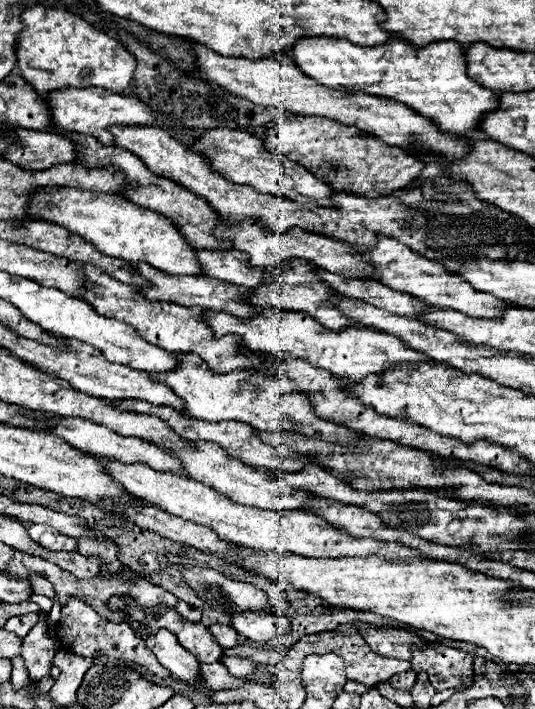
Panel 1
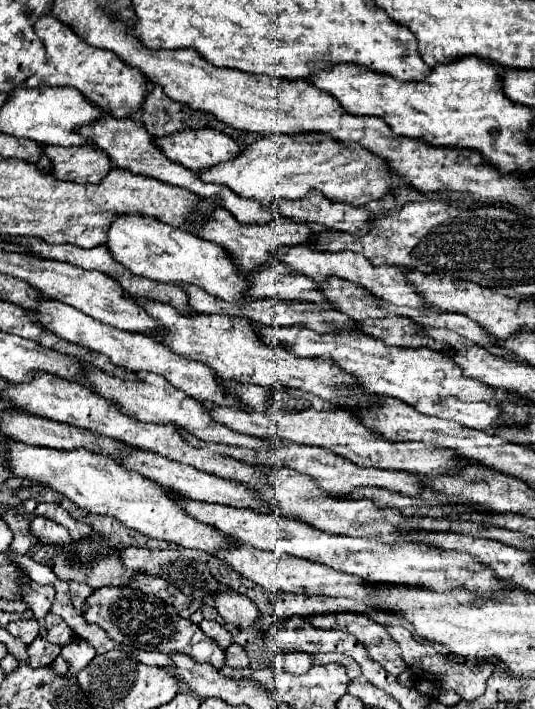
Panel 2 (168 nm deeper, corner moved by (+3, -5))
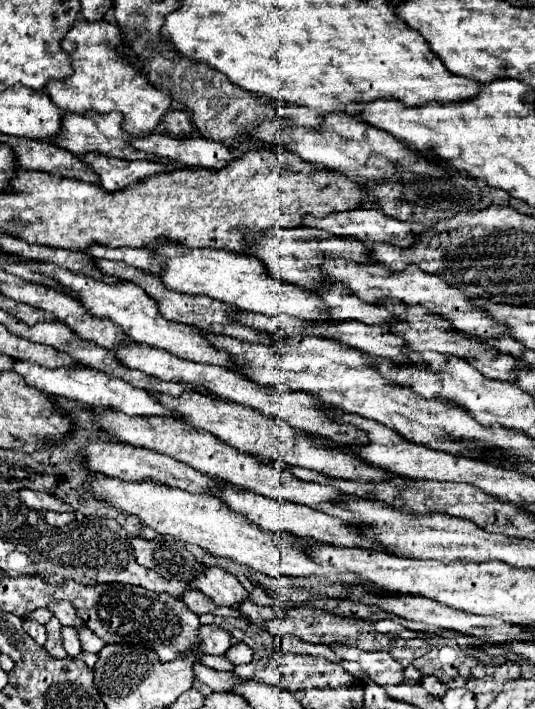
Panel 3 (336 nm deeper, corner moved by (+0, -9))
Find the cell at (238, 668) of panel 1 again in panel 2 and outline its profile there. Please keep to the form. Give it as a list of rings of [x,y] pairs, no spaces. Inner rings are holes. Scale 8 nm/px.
[[[231,644],[225,650],[225,654],[227,654],[227,662],[225,662],[227,666],[231,666],[231,668],[247,668],[249,666],[249,656],[239,644]]]

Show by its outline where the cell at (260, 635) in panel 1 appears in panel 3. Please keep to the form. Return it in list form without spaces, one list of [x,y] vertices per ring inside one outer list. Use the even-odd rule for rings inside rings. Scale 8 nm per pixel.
[[[204,566],[196,580],[192,580],[194,588],[210,596],[218,606],[238,606],[242,600],[248,598],[248,592],[238,582],[238,578],[218,566]]]

